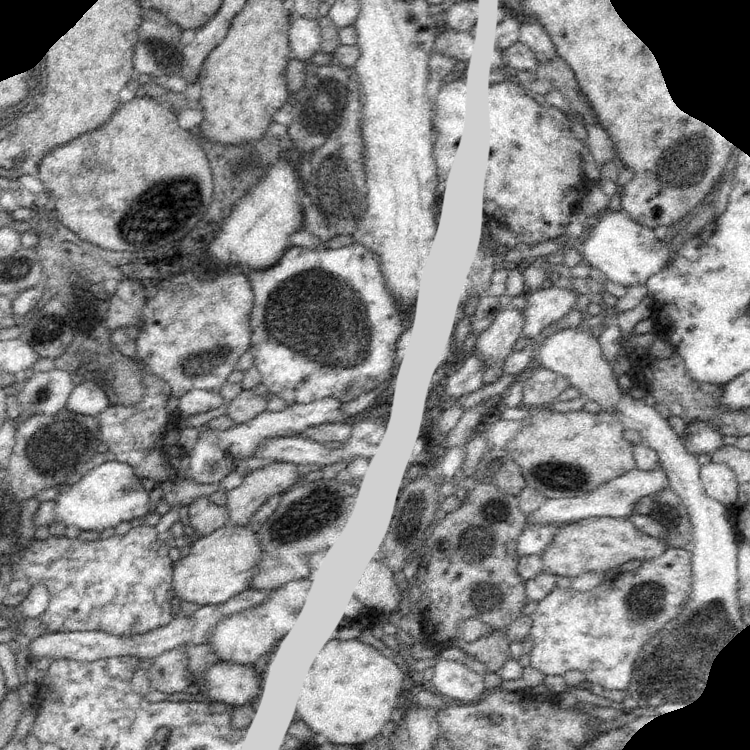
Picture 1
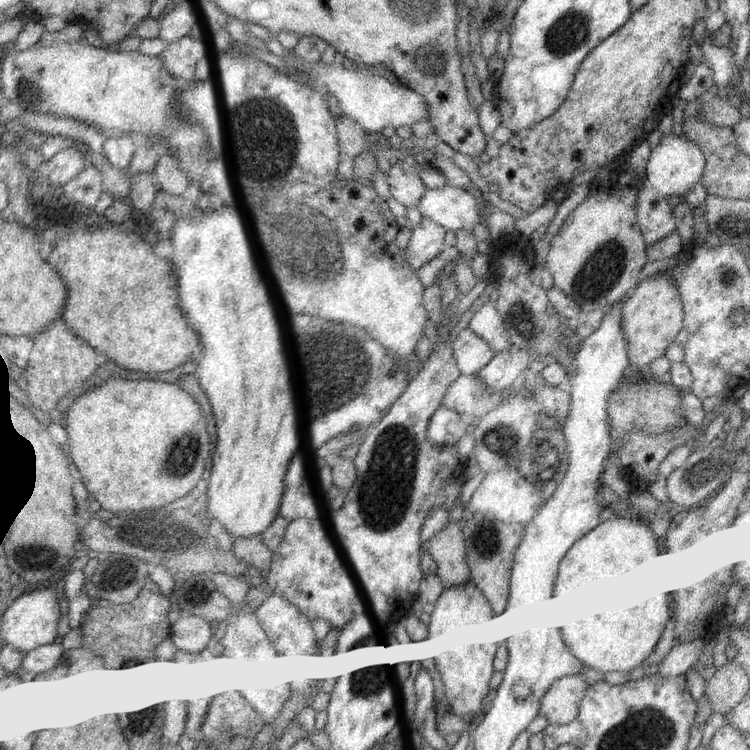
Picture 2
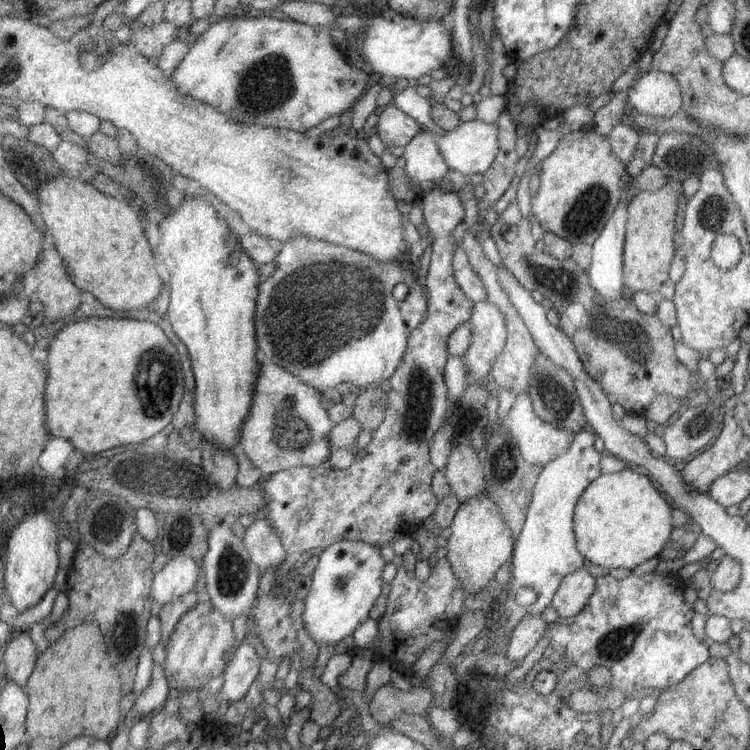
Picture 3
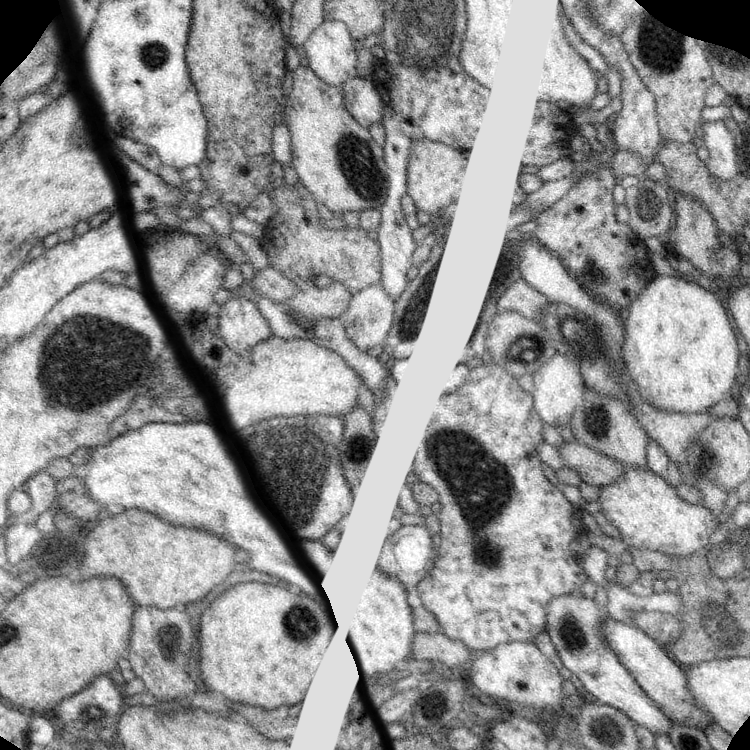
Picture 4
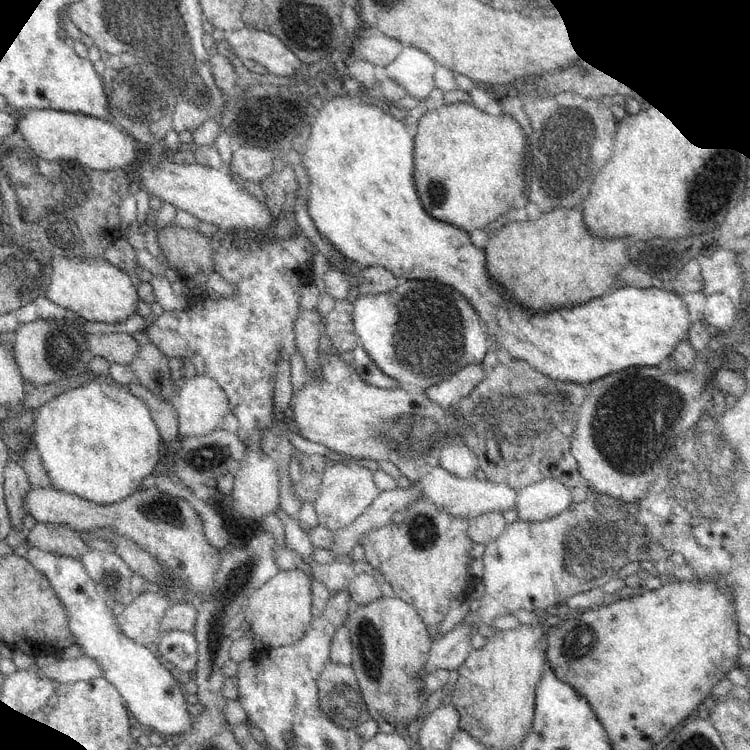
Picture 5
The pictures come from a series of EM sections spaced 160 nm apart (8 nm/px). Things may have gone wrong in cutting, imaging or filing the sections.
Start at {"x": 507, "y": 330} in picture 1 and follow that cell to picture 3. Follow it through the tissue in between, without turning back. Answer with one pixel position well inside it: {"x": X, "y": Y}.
{"x": 386, "y": 493}

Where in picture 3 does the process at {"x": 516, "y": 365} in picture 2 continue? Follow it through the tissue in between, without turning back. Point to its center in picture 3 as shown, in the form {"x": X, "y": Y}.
{"x": 488, "y": 334}

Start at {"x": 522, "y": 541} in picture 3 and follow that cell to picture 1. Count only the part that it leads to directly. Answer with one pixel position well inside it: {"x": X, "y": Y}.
{"x": 242, "y": 639}

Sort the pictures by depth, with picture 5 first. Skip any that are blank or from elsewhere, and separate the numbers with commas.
5, 4, 2, 3, 1

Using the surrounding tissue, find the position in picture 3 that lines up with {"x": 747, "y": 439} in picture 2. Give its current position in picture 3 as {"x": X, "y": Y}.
{"x": 736, "y": 397}

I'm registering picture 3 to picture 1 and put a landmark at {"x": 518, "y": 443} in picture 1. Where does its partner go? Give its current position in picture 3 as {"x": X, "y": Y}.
{"x": 539, "y": 225}

